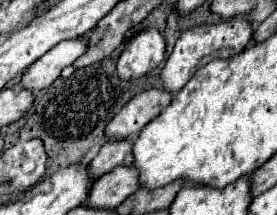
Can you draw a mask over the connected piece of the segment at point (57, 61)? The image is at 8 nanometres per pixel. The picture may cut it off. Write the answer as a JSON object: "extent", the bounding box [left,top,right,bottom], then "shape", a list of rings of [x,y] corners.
{"extent":[19,36,87,92],"shape":[[[83,36],[75,40],[63,40],[61,44],[53,46],[45,56],[41,56],[41,60],[33,64],[33,68],[23,72],[21,82],[19,82],[21,88],[29,92],[49,88],[59,78],[61,70],[67,64],[73,64],[85,50],[87,50],[87,40]]]}

